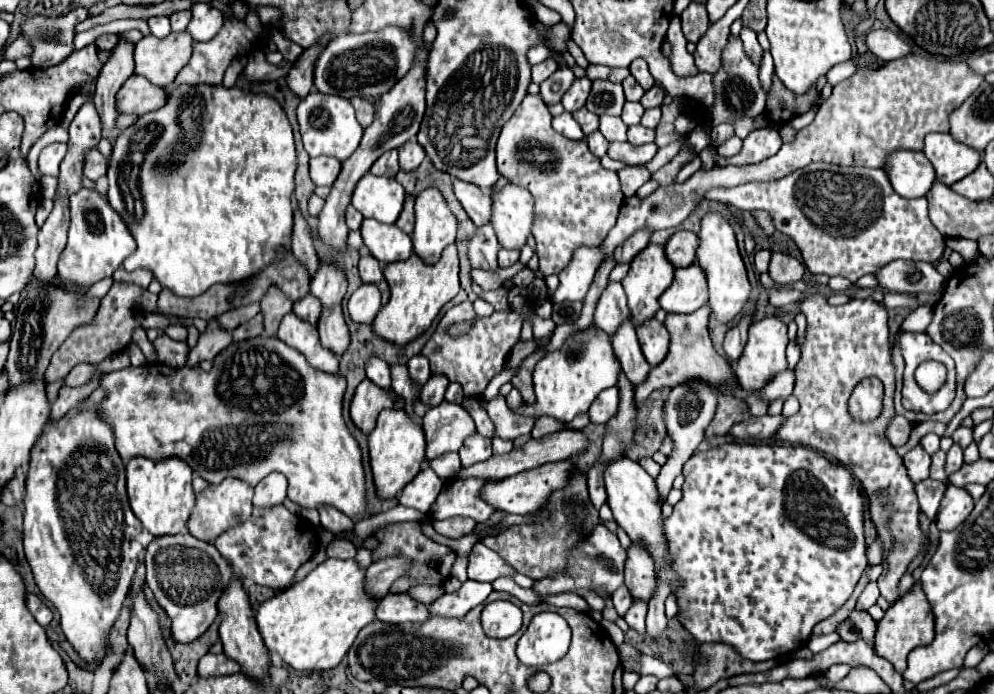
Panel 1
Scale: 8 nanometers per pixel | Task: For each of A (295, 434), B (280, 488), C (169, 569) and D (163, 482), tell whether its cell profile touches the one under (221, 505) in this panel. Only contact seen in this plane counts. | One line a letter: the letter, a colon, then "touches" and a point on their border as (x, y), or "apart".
A: touches (232, 477)
B: touches (252, 497)
C: touches (198, 538)
D: touches (190, 512)

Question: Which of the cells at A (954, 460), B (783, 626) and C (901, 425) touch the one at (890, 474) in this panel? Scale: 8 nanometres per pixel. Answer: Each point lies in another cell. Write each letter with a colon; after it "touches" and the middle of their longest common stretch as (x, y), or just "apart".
A: apart
B: touches (833, 460)
C: touches (885, 430)

